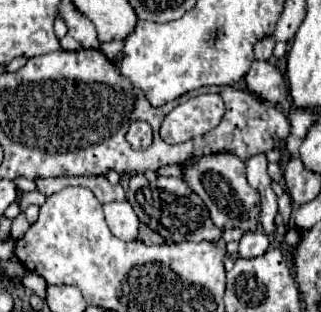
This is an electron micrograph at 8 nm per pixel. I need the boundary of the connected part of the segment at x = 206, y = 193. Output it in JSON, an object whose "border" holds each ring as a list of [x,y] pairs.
{"border":[[[217,151],[211,155],[201,157],[189,157],[185,163],[181,163],[183,179],[191,191],[195,191],[207,205],[209,215],[213,223],[225,231],[225,229],[241,229],[243,233],[255,231],[259,225],[259,191],[255,191],[245,175],[243,175],[243,161],[229,153],[229,151]]]}

